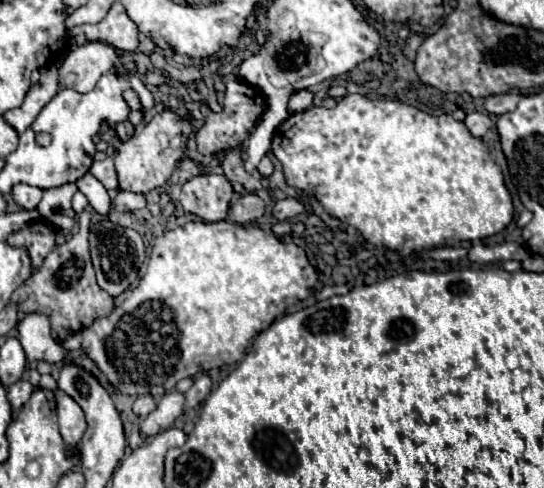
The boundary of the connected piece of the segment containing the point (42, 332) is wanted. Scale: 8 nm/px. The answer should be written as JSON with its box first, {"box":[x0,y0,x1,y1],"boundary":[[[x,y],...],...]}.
{"box":[17,313,65,363],"boundary":[[[27,313],[17,325],[17,335],[29,361],[41,361],[41,359],[47,363],[63,361],[65,349],[51,337],[51,323],[47,315]]]}

